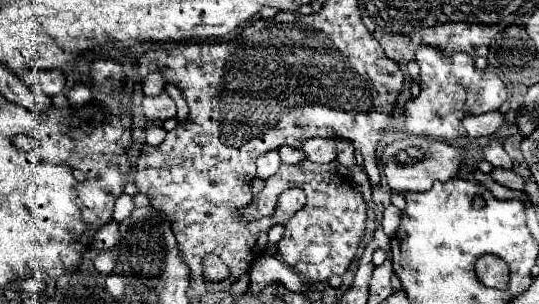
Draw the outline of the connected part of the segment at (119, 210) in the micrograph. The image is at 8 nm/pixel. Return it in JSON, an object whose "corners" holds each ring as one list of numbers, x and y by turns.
{"corners":[[119,195,119,199,115,201,115,213,113,213,113,221,121,223,123,219,127,219,127,215,131,215,133,211,133,201,131,201,131,195]]}

